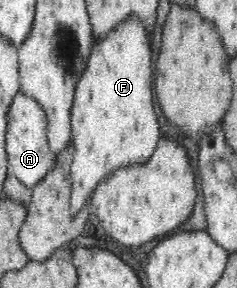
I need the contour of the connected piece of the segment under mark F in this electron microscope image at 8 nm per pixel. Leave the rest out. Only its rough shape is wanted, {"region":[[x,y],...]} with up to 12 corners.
{"region":[[145,25],[94,40],[71,106],[70,212],[161,138]]}

